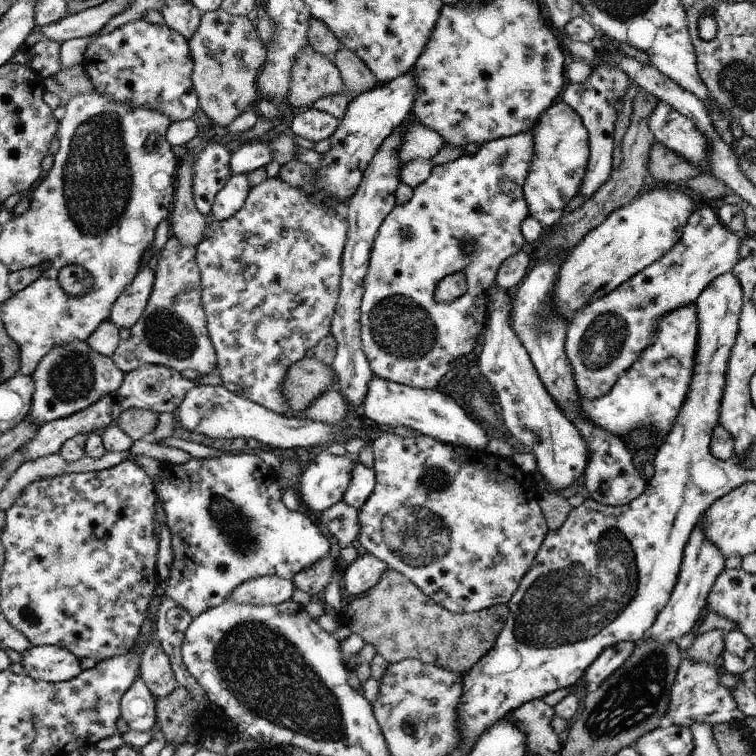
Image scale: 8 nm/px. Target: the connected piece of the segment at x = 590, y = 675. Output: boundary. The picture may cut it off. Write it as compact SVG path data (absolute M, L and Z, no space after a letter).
M624 641L602 650L600 656L584 672L587 684L590 682L602 684L614 670L618 670L626 662L634 648L636 648L635 642Z

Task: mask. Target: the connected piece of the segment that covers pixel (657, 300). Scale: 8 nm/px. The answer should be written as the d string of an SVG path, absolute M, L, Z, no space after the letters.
M706 205L701 209L696 209L682 230L682 238L672 246L672 250L663 254L656 262L623 282L606 296L580 308L574 314L574 318L568 321L565 336L565 351L573 368L574 382L579 396L588 400L598 400L606 396L618 382L620 375L628 370L637 357L642 356L642 352L654 342L654 332L656 332L660 318L664 318L668 312L676 308L695 304L698 296L714 278L731 272L738 264L740 242L742 242L742 235L728 230L720 222L715 205Z

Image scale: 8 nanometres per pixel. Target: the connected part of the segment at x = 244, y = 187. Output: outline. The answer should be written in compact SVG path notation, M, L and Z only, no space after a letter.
M233 174L216 194L211 208L215 221L222 222L232 218L244 206L251 189L246 176L247 174Z

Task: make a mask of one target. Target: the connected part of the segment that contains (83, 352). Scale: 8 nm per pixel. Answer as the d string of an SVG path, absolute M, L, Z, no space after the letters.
M82 340L68 342L64 346L56 346L42 358L36 372L31 374L36 390L33 394L33 406L28 420L34 426L42 426L48 422L69 417L94 405L106 394L112 394L125 382L122 372L112 357L100 354Z

